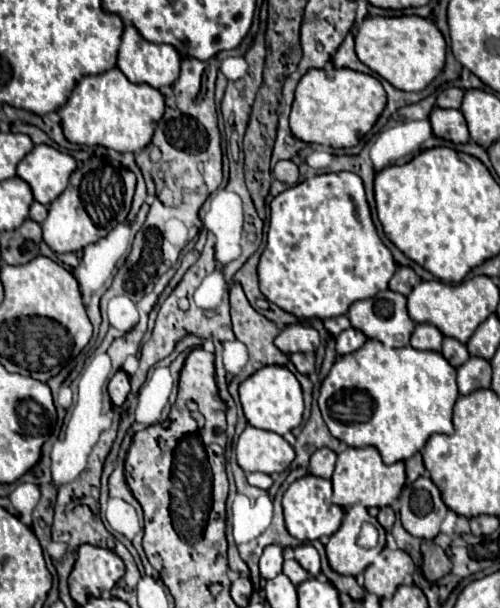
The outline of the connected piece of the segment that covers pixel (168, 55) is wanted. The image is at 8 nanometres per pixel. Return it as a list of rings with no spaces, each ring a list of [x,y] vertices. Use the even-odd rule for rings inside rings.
[[[126,24],[124,34],[122,34],[122,44],[118,50],[118,68],[134,84],[150,84],[152,88],[162,88],[162,86],[172,86],[174,80],[178,78],[180,56],[172,46],[152,44],[140,38],[140,34],[136,34],[136,28],[132,24]]]

